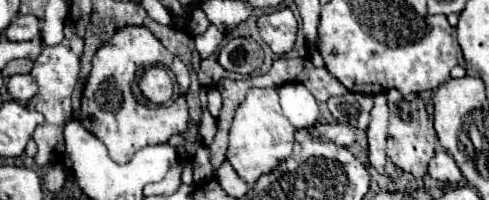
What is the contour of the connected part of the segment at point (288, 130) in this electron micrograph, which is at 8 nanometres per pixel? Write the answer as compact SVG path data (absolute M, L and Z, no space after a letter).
M252 87L246 99L236 109L234 123L230 127L230 145L226 159L232 163L236 173L246 183L256 183L260 175L272 171L280 161L284 161L292 153L292 143L294 143L294 127L282 113L276 89Z

